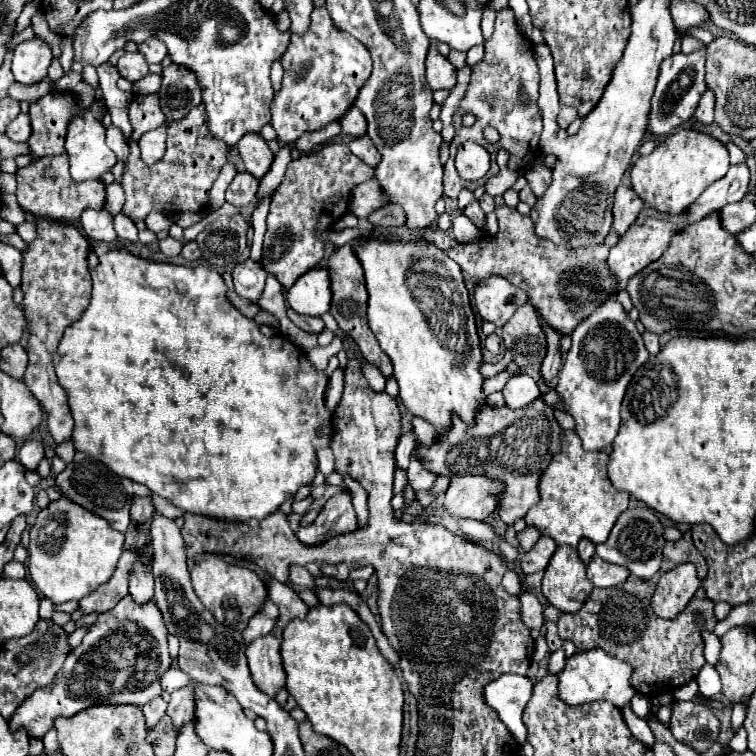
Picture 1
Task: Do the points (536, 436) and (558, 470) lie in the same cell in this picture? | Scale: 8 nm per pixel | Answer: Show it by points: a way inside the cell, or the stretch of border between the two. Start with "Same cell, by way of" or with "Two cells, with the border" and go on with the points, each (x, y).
Two cells, with the border (524, 518), (528, 510), (541, 500), (539, 491), (541, 473), (544, 473), (544, 470), (548, 468), (554, 454), (561, 452), (564, 430)

